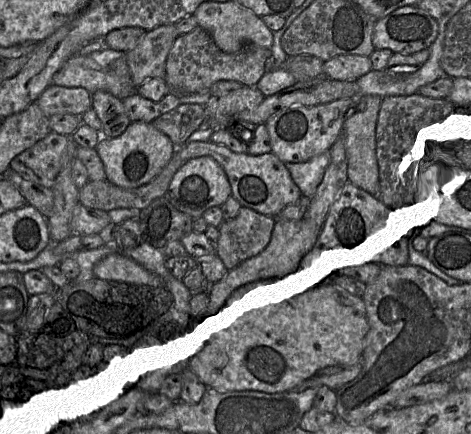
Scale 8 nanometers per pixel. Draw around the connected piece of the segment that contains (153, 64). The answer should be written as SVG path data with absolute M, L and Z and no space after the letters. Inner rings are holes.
M175 24L145 31L138 43L126 52L126 60L135 86L151 78L165 77L168 53L179 36Z

